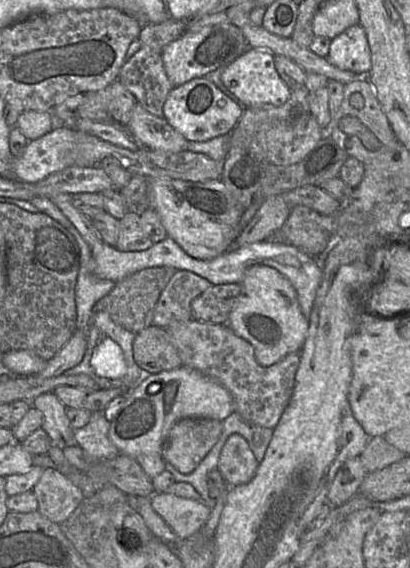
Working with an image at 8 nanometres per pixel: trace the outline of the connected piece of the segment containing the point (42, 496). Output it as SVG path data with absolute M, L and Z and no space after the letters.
M45 467L35 484L33 492L38 501L38 511L54 523L60 524L66 520L84 499L82 491L56 467Z

